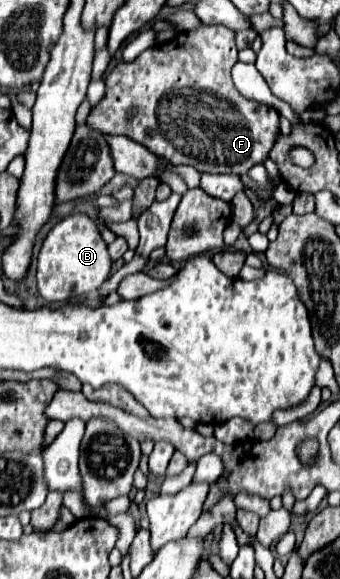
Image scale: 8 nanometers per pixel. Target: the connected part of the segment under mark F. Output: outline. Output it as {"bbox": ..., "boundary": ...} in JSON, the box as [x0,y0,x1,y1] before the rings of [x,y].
{"bbox":[88,25,278,175],"boundary":[[[206,25],[206,27],[194,29],[194,31],[180,31],[180,33],[176,33],[176,37],[172,41],[166,41],[162,45],[154,45],[154,47],[146,49],[144,53],[140,53],[134,61],[130,61],[130,63],[120,61],[112,69],[112,73],[106,79],[106,95],[90,111],[88,125],[92,129],[98,129],[100,133],[106,133],[106,135],[126,135],[126,137],[138,141],[140,145],[144,145],[146,149],[150,149],[154,155],[160,155],[160,157],[168,159],[174,165],[178,165],[178,163],[192,165],[192,167],[196,167],[202,173],[206,171],[206,173],[238,173],[238,175],[244,175],[244,173],[248,173],[250,167],[262,163],[268,157],[270,145],[274,145],[274,133],[278,133],[278,111],[274,107],[270,107],[270,105],[262,105],[262,103],[256,103],[256,101],[246,99],[234,87],[232,77],[230,77],[230,69],[232,69],[232,65],[236,61],[238,61],[238,49],[236,49],[236,43],[234,43],[234,31],[230,31],[230,29],[222,27],[222,25],[210,25],[210,27]]]}

